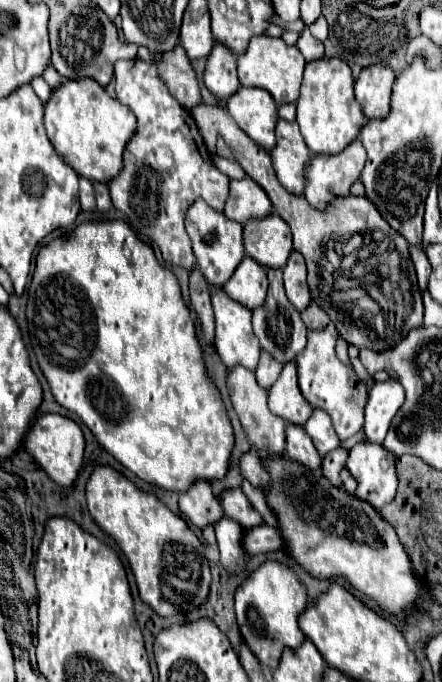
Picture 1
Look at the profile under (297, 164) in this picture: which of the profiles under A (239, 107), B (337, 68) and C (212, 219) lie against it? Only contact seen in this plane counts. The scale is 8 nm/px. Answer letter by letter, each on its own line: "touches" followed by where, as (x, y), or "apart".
A: touches (275, 134)
B: touches (303, 139)
C: apart

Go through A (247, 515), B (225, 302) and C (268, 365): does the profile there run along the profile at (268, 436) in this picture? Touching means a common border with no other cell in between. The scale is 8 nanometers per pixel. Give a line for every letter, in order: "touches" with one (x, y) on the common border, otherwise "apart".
A: apart
B: touches (242, 366)
C: touches (257, 382)

